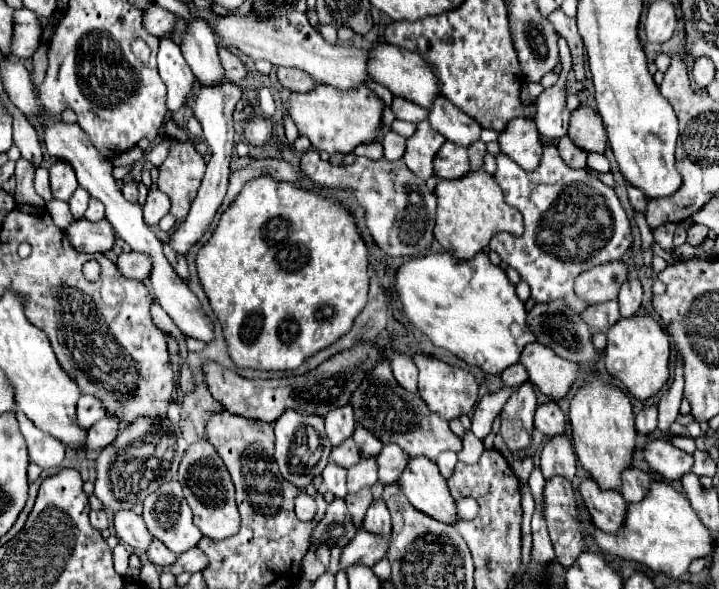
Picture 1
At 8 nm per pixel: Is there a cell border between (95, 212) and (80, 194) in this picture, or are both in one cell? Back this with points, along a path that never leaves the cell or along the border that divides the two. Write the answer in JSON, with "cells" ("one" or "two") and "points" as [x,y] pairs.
{"cells":"two","points":[[84,217],[84,214],[88,209],[91,197]]}

